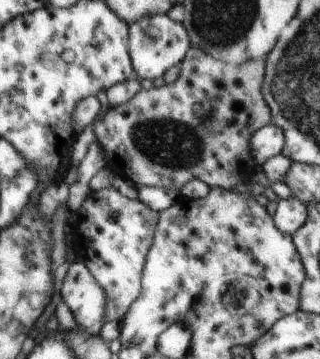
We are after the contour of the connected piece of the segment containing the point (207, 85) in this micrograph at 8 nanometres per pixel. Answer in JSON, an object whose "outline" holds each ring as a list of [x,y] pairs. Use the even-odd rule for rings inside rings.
{"outline":[[[191,45],[181,61],[179,77],[158,88],[142,89],[130,101],[109,107],[104,117],[96,120],[93,130],[97,143],[103,149],[106,167],[115,176],[130,180],[135,186],[162,187],[179,192],[190,179],[200,179],[210,188],[230,190],[240,183],[248,183],[260,170],[255,161],[250,137],[271,122],[268,104],[262,95],[267,57],[250,59],[236,66],[220,61]]]}

